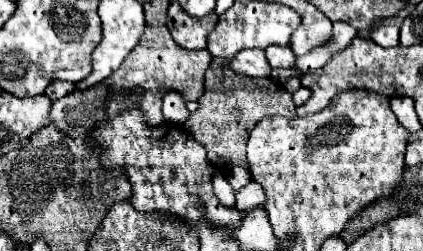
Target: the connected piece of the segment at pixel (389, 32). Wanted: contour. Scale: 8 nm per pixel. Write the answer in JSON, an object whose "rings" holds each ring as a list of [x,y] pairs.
{"rings":[[[382,24],[370,32],[370,38],[382,48],[392,48],[398,44],[398,26],[394,26],[394,24],[384,26]]]}

